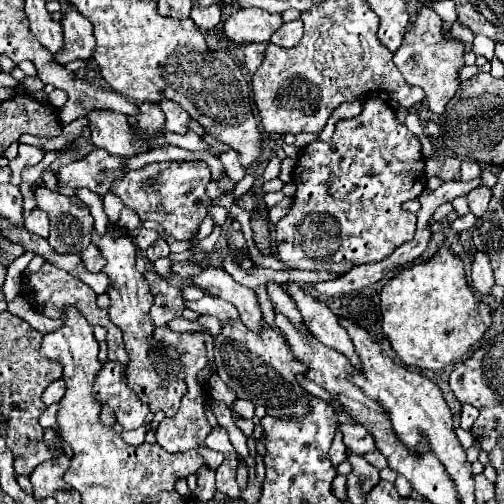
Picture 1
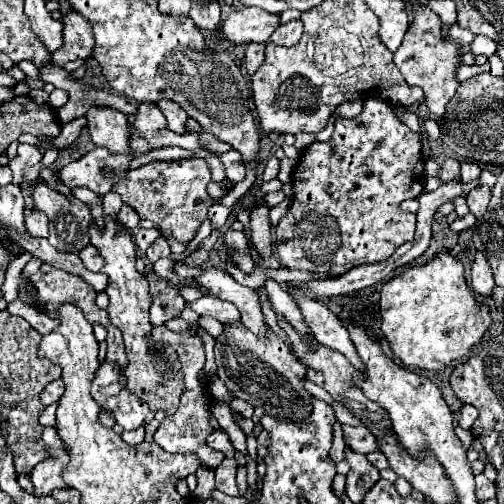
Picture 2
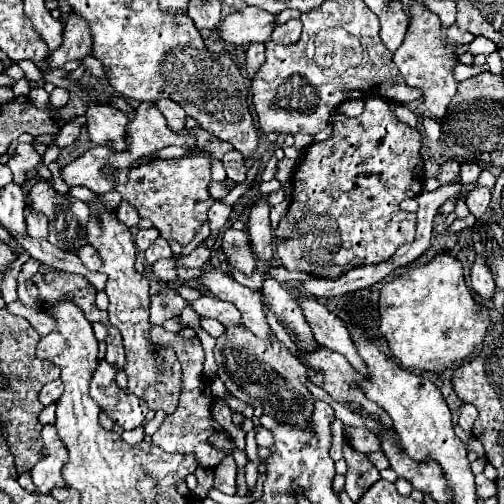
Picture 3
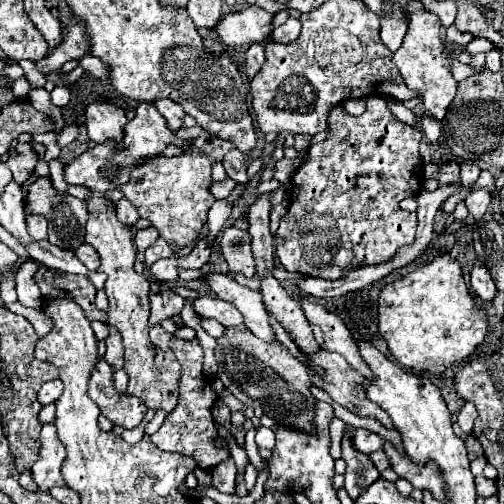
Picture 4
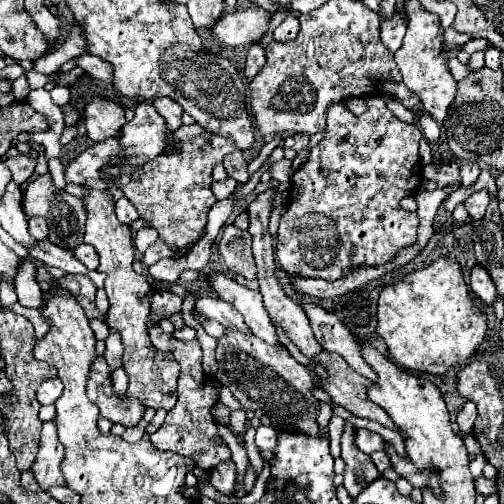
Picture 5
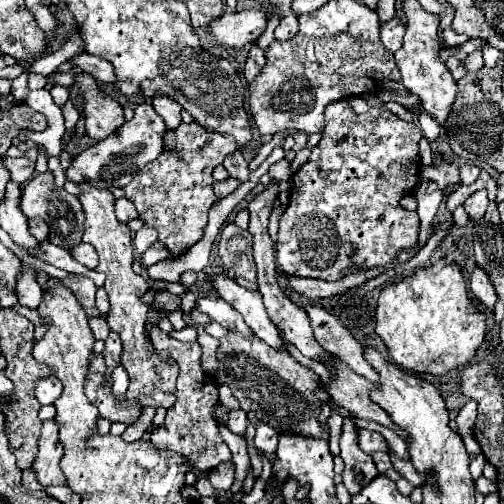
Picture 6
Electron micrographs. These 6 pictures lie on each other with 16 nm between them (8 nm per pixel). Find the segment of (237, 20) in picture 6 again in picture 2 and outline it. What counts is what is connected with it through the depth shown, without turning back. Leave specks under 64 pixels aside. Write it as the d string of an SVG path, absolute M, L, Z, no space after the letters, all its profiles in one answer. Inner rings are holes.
M242 8L232 12L222 24L220 34L232 44L268 42L278 28L278 14L264 12L260 8Z

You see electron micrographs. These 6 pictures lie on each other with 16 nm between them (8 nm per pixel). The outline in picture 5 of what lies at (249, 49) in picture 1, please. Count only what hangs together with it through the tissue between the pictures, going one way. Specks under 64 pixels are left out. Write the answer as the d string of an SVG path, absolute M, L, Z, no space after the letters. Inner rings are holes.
M252 44L250 52L248 52L246 68L244 68L244 74L246 74L248 82L252 82L252 78L256 76L256 72L260 72L262 66L264 66L264 50L258 44Z

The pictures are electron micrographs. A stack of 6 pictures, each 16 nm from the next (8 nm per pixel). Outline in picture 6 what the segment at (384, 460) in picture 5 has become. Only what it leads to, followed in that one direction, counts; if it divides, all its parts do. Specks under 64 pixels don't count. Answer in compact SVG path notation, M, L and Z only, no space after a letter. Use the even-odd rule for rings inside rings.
M376 452L376 454L372 454L372 458L374 458L374 464L380 474L384 474L386 470L392 468L392 460L390 460L388 452Z

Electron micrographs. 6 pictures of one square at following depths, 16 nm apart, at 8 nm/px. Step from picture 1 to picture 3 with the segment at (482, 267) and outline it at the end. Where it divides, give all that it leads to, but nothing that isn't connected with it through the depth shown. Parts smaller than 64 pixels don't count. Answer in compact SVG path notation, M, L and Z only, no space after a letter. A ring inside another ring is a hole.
M476 256L476 262L474 262L472 272L470 272L470 280L472 280L472 290L474 290L482 300L492 300L492 298L494 298L496 284L494 284L492 274L488 272L484 260L480 260L480 256Z

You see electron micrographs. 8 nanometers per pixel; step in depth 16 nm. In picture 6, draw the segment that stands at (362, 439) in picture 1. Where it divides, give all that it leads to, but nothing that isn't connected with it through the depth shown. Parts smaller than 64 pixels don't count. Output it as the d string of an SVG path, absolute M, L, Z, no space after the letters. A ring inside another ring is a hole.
M360 430L360 448L368 454L372 452L380 452L380 450L388 450L388 442L386 438L380 434L380 432L374 432L374 430Z

